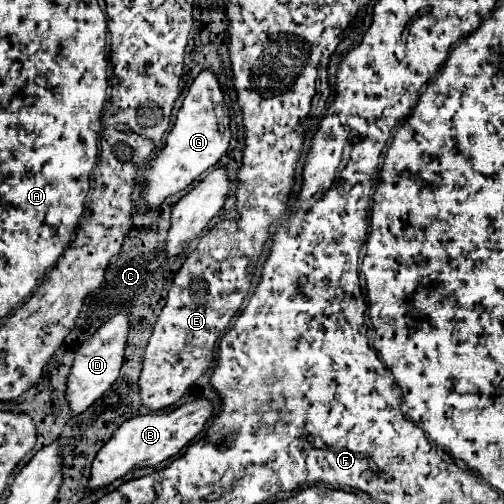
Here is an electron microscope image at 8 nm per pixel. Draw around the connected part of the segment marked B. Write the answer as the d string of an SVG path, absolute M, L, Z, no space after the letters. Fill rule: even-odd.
M195 399L195 401L185 403L185 405L169 411L169 413L149 413L149 415L139 415L139 417L125 421L113 433L113 437L101 447L101 451L95 455L87 489L95 491L101 487L107 487L115 479L125 477L131 469L157 467L165 459L177 455L195 435L201 433L201 429L209 421L211 413L213 413L211 401Z

